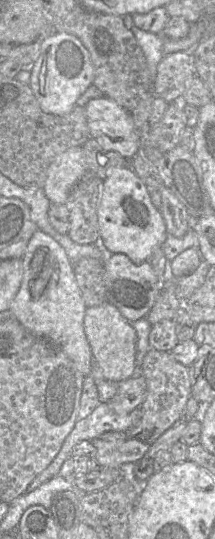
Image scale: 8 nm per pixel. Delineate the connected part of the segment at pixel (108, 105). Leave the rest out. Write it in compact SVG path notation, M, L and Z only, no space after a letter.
M108 97L89 100L85 105L90 136L105 149L132 159L142 146L139 131L127 110Z

